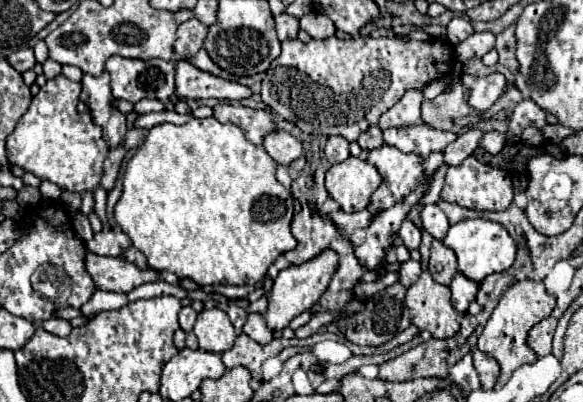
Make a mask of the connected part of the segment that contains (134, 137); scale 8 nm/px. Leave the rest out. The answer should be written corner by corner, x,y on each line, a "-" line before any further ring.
132,128
132,130
128,130
128,136
126,136
126,140
124,140
124,148
126,150
130,150
132,146
138,146
140,142
142,142
142,138
144,138
144,130
136,130
136,128

